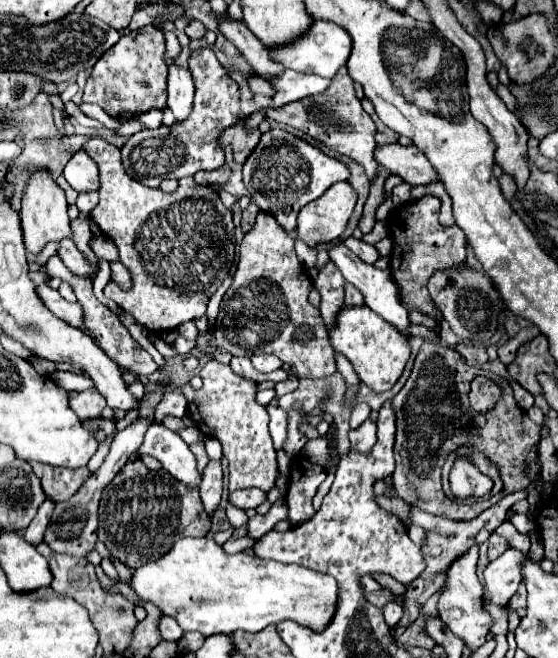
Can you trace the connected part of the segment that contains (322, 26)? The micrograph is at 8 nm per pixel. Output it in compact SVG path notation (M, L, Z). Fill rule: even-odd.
M315 21L293 43L283 45L283 47L269 47L269 57L275 63L283 65L285 69L293 69L293 71L299 71L299 73L321 75L321 77L331 79L337 73L337 69L347 63L347 59L349 59L349 47L351 47L351 39L349 39L349 35L345 35L345 31L341 31L341 27L337 27L333 23Z

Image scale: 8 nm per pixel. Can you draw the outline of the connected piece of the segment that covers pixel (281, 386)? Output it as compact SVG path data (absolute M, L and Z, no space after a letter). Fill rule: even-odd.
M287 369L287 375L289 375L289 381L283 381L283 383L277 383L277 385L275 385L277 397L281 397L281 395L285 395L285 393L295 391L295 389L297 389L297 385L299 385L299 379L297 379L289 369Z

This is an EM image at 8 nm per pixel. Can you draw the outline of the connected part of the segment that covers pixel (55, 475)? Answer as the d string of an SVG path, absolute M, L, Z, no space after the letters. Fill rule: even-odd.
M31 463L35 475L41 479L43 491L53 499L53 501L65 501L77 489L81 483L91 475L87 467L83 469L65 469L65 467L49 467L43 463Z

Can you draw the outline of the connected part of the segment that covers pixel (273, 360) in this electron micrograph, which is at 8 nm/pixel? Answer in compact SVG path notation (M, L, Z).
M253 355L251 361L253 361L253 367L261 373L271 373L271 371L283 367L283 361L275 355Z

